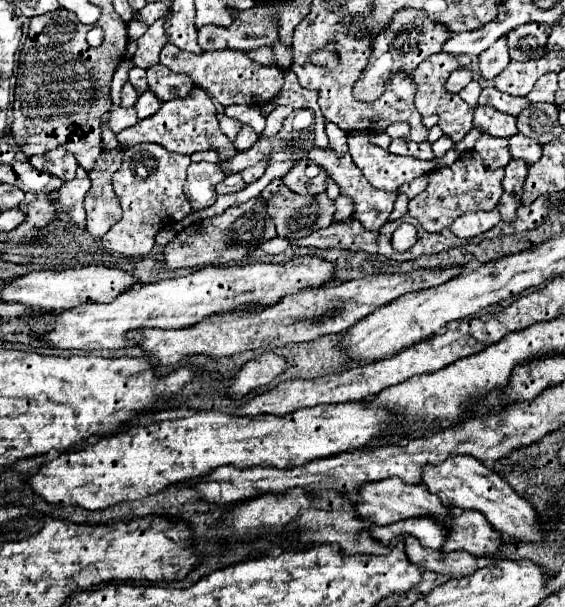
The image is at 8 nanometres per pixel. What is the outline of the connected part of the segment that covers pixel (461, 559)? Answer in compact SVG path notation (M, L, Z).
M407 536L407 558L425 570L433 570L437 574L447 576L471 576L477 570L477 558L473 558L469 552L457 550L457 552L441 552L423 548L413 536Z

